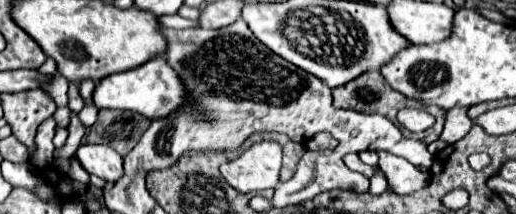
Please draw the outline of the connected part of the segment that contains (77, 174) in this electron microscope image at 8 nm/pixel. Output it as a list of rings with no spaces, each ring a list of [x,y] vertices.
[[[72,159],[70,163],[72,163],[72,165],[70,165],[70,171],[68,171],[68,175],[70,175],[72,179],[76,179],[76,181],[80,182],[85,187],[88,187],[90,184],[89,174],[83,167],[80,167],[78,159]]]

